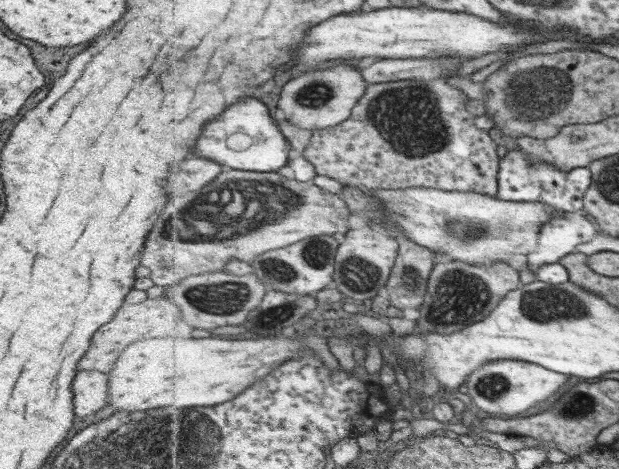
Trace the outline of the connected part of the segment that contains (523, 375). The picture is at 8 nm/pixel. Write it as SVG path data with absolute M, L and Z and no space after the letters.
M493 361L471 375L466 384L465 391L475 402L479 409L483 409L493 416L509 415L516 416L518 413L525 413L539 403L549 401L553 395L561 393L561 389L569 383L569 377L563 373L555 373L551 369L545 369L543 365L535 365L529 361Z

